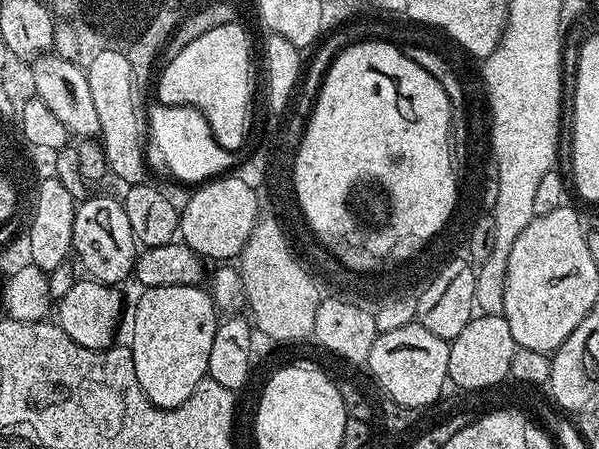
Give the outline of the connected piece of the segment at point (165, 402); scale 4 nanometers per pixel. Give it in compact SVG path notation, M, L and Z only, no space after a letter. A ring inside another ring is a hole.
M201 285L145 288L134 306L134 327L130 330L128 345L136 368L136 380L153 406L171 410L184 404L184 400L188 400L208 376L208 356L212 353L220 311L214 304L211 291L202 289Z

